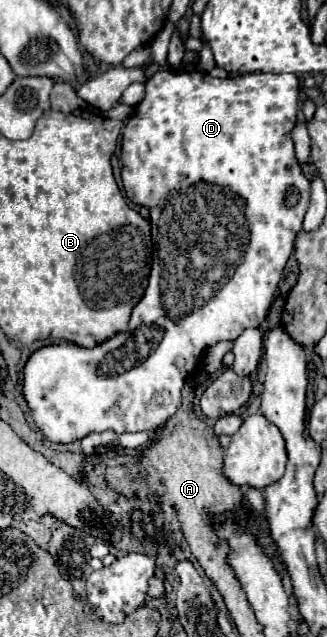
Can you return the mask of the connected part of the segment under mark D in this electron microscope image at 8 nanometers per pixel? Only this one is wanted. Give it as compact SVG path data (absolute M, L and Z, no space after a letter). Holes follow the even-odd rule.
M166 67L158 69L156 73L152 73L152 75L146 79L146 83L144 83L146 95L144 95L144 99L134 107L134 113L128 117L126 127L124 127L124 133L122 133L122 157L120 157L120 161L122 161L122 187L124 187L124 191L126 191L126 197L128 197L132 203L144 205L144 207L150 211L154 251L152 251L152 269L150 269L148 287L146 287L146 293L144 293L144 297L140 299L140 303L132 309L130 325L128 325L126 331L122 331L122 333L118 333L118 335L102 341L100 345L96 345L96 347L92 347L92 349L78 347L78 345L70 345L70 343L60 343L60 345L42 347L42 349L38 349L38 351L28 359L28 363L26 363L26 367L24 367L24 399L26 399L28 407L32 409L32 417L34 417L36 427L38 427L52 443L72 443L72 441L78 441L78 439L82 439L84 435L92 433L92 431L108 431L108 429L110 429L110 431L116 431L116 433L136 433L136 431L154 431L154 429L158 429L170 415L174 415L174 413L178 411L178 407L180 407L180 403L182 403L182 387L184 387L184 381L186 381L186 377L196 369L198 361L200 361L202 355L204 355L204 349L208 349L208 347L212 347L212 345L216 345L216 343L220 343L220 341L236 339L244 329L248 329L248 327L260 327L260 325L264 323L266 313L268 313L268 307L270 307L272 297L274 297L274 291L276 291L276 285L278 285L278 281L280 281L280 277L282 277L282 271L284 271L284 265L286 265L288 257L290 257L292 251L294 251L294 241L296 241L296 235L302 231L304 213L306 213L306 209L308 209L308 189L310 189L310 181L306 179L306 175L302 173L300 163L296 161L294 141L292 141L292 129L294 129L294 125L296 125L296 115L298 115L298 85L300 85L300 81L298 81L298 77L292 75L292 73L282 73L282 75L274 75L274 73L248 73L248 75L236 75L236 77L226 77L226 79L214 79L214 77L210 77L210 75L202 73L202 71L188 71L188 73L182 71L182 73L176 73L176 71L166 69ZM294 189L300 193L300 199L298 199L298 203L296 203L294 207L286 207L286 199L288 199L288 195L290 195Z

